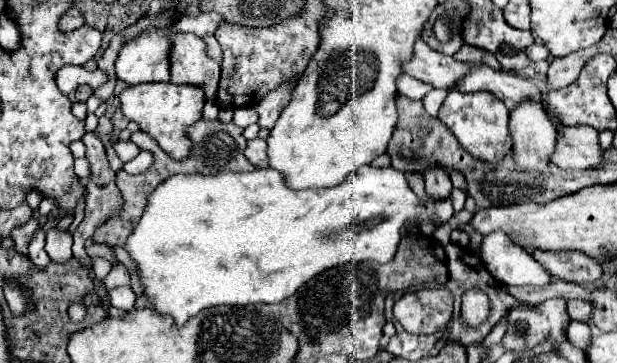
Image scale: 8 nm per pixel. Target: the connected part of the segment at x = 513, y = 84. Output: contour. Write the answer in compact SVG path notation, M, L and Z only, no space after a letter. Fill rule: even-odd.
M479 65L455 89L463 91L463 93L469 93L469 91L489 91L489 93L497 95L509 109L519 107L523 101L537 101L541 105L541 109L547 113L547 117L553 123L553 127L555 129L563 127L561 119L547 111L547 107L543 105L543 93L531 79L513 75L513 73L505 73L505 71L493 71L487 65Z

